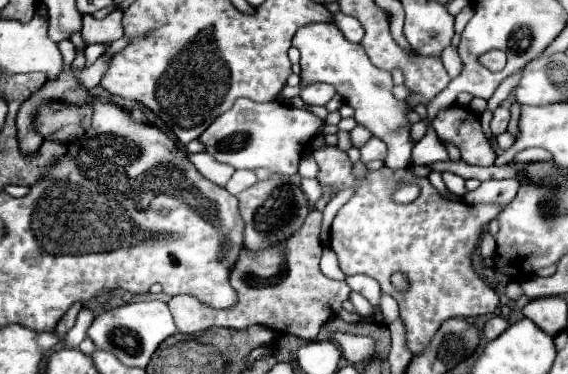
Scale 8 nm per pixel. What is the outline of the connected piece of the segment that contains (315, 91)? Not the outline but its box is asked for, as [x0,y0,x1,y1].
[299,83,335,105]

